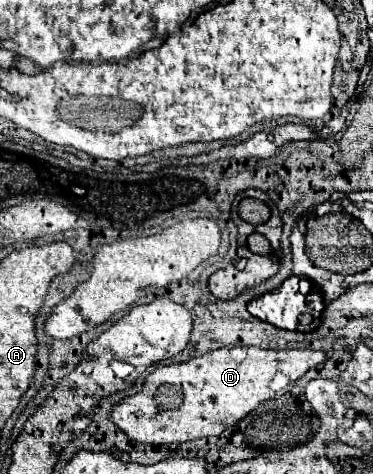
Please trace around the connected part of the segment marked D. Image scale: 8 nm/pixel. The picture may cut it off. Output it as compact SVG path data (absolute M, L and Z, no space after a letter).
M255 346L213 350L183 364L159 366L147 376L139 394L113 408L111 418L131 440L145 444L215 436L253 412L257 404L285 394L289 384L327 358L325 352L315 350L261 350Z

